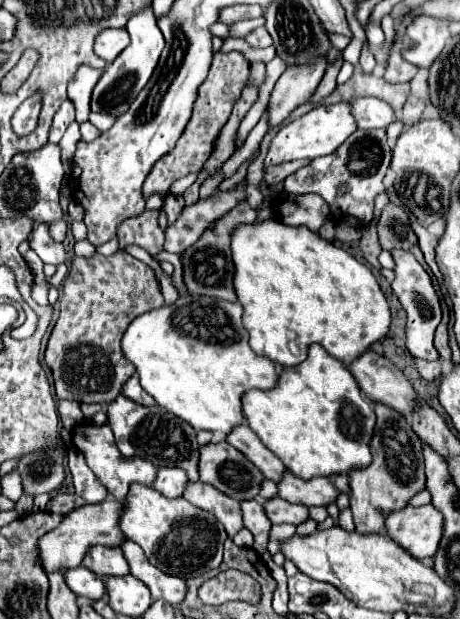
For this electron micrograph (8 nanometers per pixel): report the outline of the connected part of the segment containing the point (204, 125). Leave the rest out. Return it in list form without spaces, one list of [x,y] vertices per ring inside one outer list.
[[[216,51],[214,53],[210,73],[198,89],[198,97],[194,101],[194,111],[192,111],[192,117],[184,129],[184,135],[178,139],[176,147],[170,153],[166,153],[164,157],[160,157],[156,161],[156,165],[152,167],[148,179],[144,181],[144,197],[148,197],[154,191],[158,191],[162,197],[166,197],[168,187],[176,179],[186,177],[190,173],[198,173],[204,167],[206,159],[212,155],[214,141],[216,141],[220,129],[226,125],[234,103],[240,99],[240,91],[248,85],[248,77],[250,77],[250,67],[248,67],[248,61],[244,59],[242,53],[238,53],[238,51],[230,51],[230,53]]]

